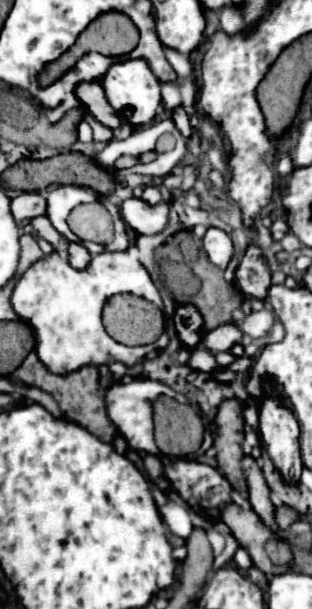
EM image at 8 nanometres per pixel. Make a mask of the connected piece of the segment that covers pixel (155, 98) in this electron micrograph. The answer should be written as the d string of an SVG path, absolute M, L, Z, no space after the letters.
M127 60L127 62L119 62L113 64L107 74L101 80L101 86L107 94L109 104L115 108L115 112L119 114L119 118L123 122L129 122L133 126L141 126L141 124L149 124L153 122L157 108L161 104L161 84L157 80L157 76L153 74L153 70L149 68L147 62L143 60Z

